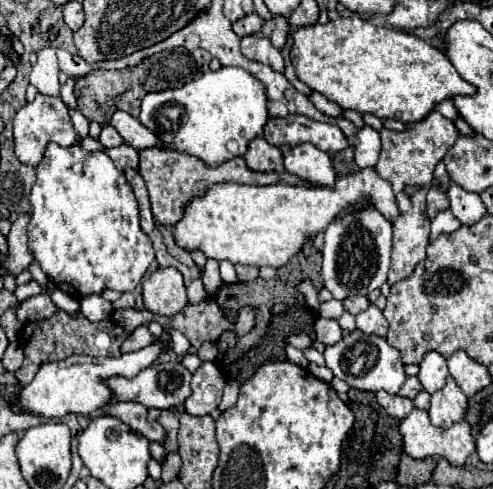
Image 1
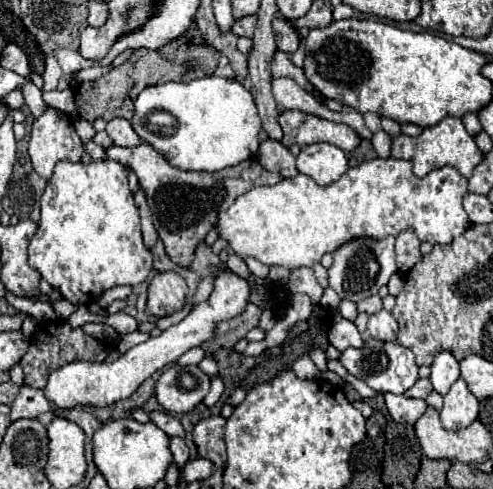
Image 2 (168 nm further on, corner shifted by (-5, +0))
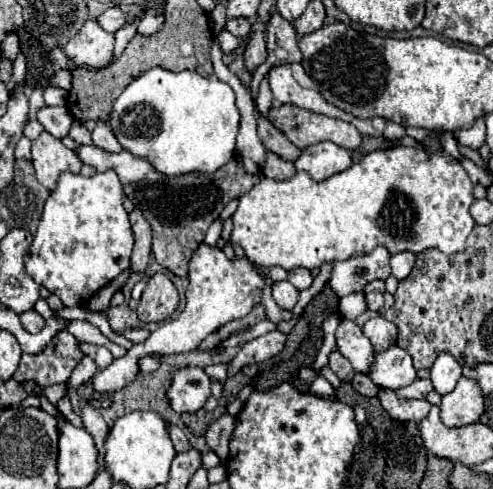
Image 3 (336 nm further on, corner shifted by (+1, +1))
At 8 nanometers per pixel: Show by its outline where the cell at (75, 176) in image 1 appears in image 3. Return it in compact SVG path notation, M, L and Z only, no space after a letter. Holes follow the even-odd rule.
M112 170L96 172L90 178L82 174L64 172L60 174L56 188L50 192L34 240L24 256L24 266L26 272L40 286L46 286L52 294L56 294L64 302L64 306L84 306L100 288L104 288L130 268L134 236L128 222L128 212L122 206L122 198L122 184Z

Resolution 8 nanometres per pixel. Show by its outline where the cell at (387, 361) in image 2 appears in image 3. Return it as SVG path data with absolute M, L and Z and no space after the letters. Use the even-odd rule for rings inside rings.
M390 346L388 350L376 352L372 362L372 370L368 370L370 380L378 388L398 390L416 380L416 370L412 366L412 358L400 346Z

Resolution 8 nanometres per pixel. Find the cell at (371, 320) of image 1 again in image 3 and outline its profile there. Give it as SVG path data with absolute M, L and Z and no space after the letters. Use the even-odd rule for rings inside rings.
M376 316L376 318L370 318L366 324L364 324L364 336L372 342L374 350L386 350L390 348L394 342L396 342L396 324L386 320L384 316Z

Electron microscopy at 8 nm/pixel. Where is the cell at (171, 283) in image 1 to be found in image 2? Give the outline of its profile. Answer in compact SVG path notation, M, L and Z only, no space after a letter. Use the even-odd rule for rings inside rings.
M176 271L158 273L148 287L146 313L152 317L168 317L184 307L186 293L186 281Z

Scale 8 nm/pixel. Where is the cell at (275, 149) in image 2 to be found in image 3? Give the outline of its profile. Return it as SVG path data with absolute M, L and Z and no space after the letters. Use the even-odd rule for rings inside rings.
M268 152L266 156L266 162L264 162L264 176L266 178L274 178L274 180L288 180L296 174L296 168L292 162L288 160L282 160L280 156Z

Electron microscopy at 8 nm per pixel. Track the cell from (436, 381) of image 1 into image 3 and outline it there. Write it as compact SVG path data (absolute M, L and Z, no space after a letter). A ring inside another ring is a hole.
M440 354L434 366L430 368L430 380L438 394L452 392L460 376L462 376L462 366L452 354Z

